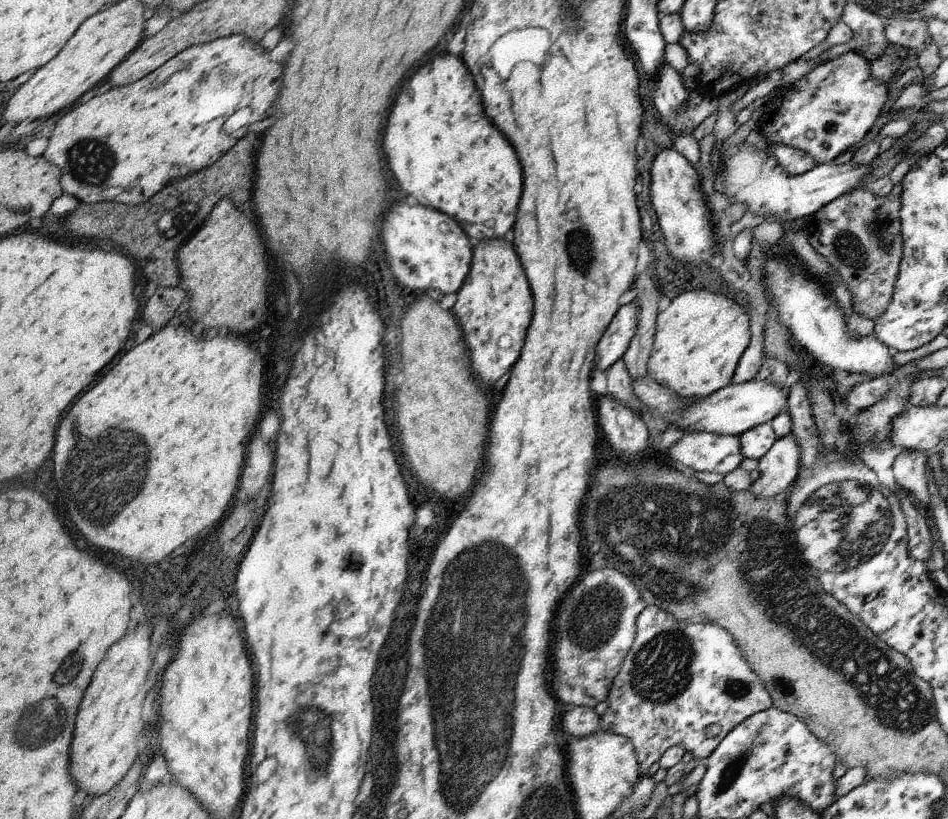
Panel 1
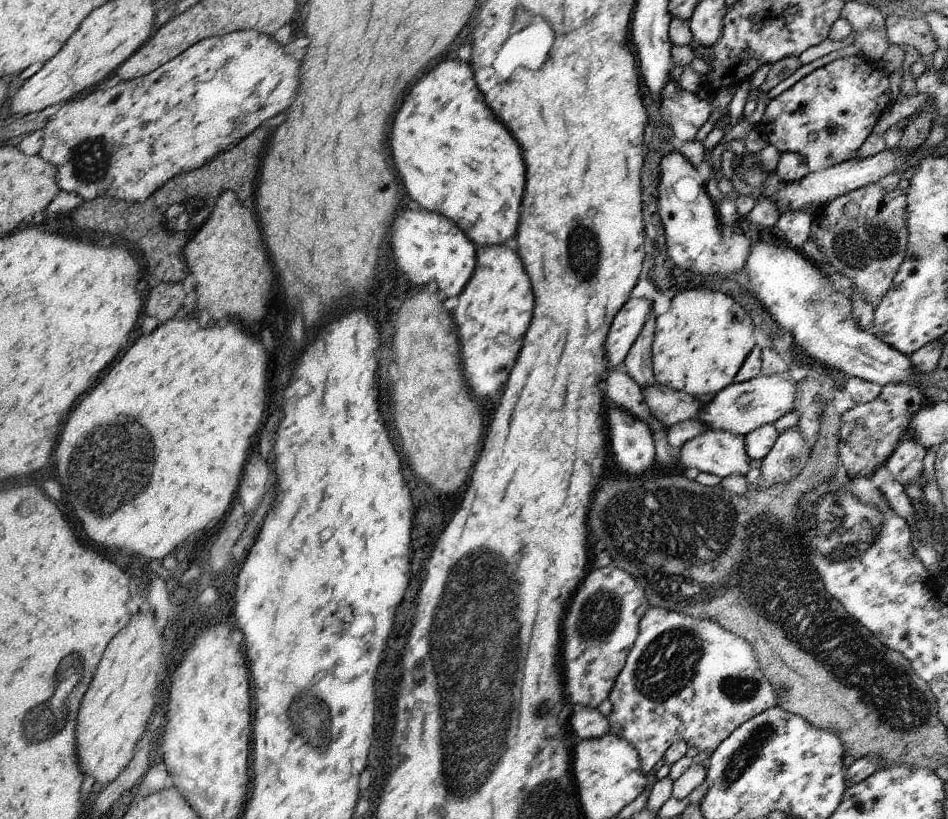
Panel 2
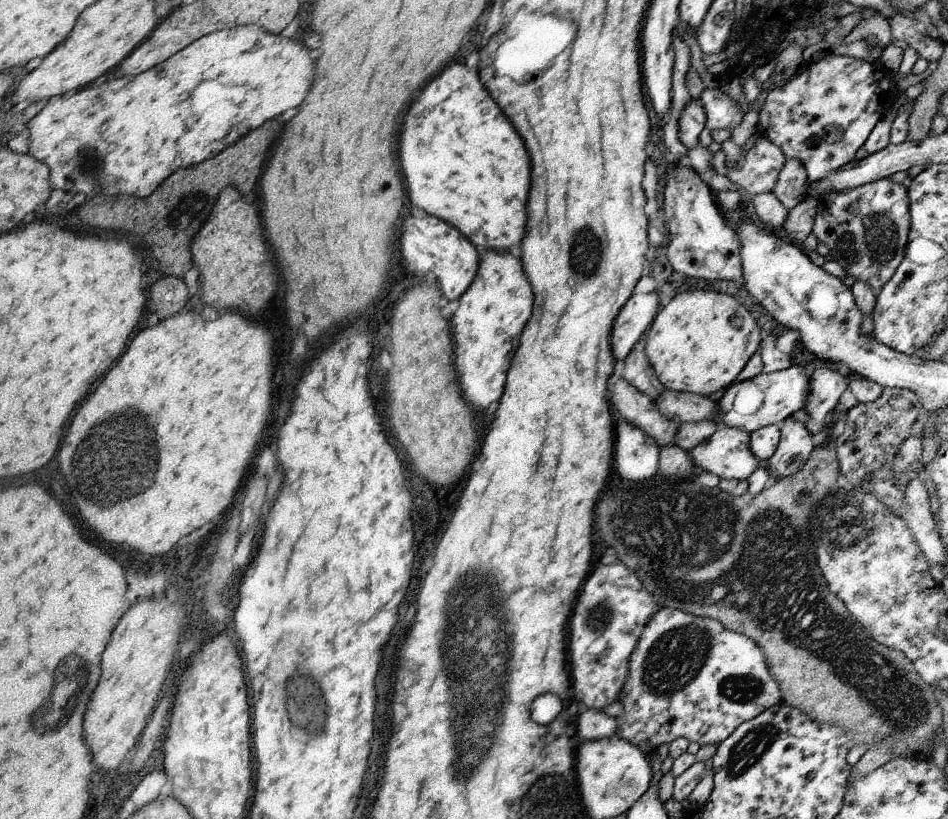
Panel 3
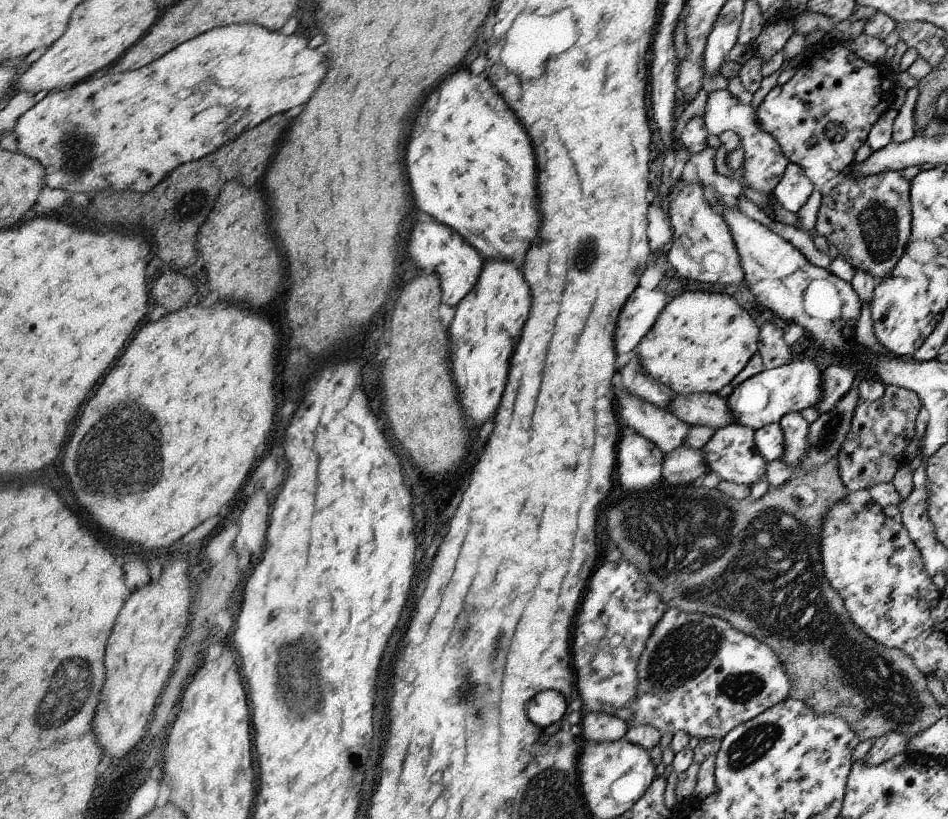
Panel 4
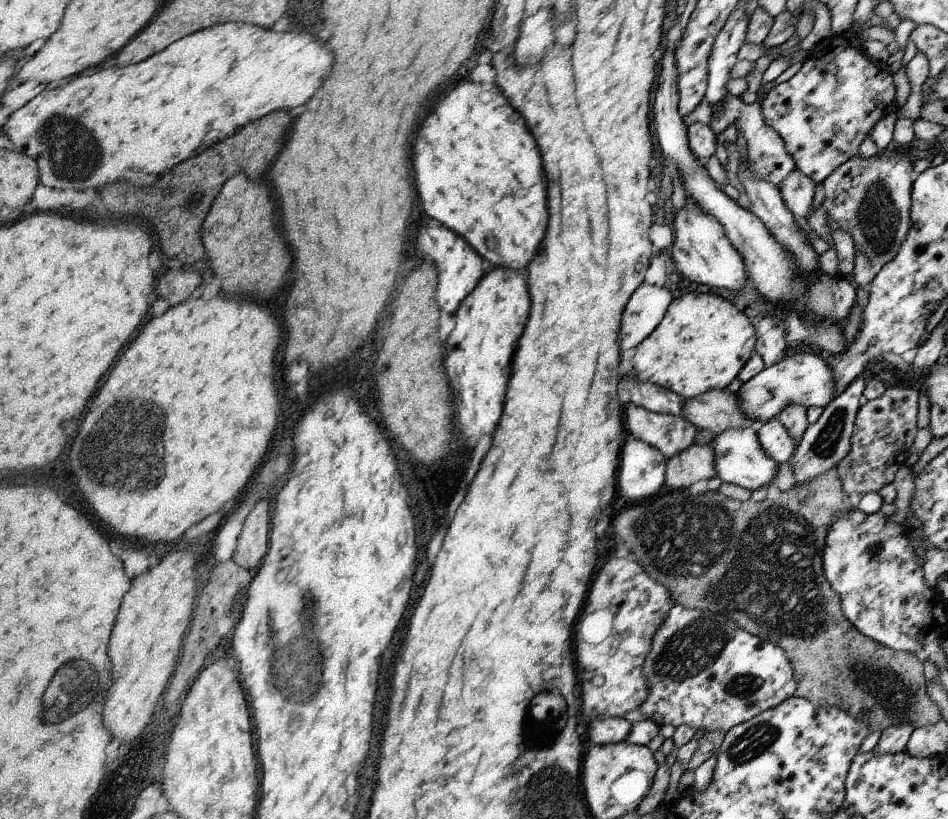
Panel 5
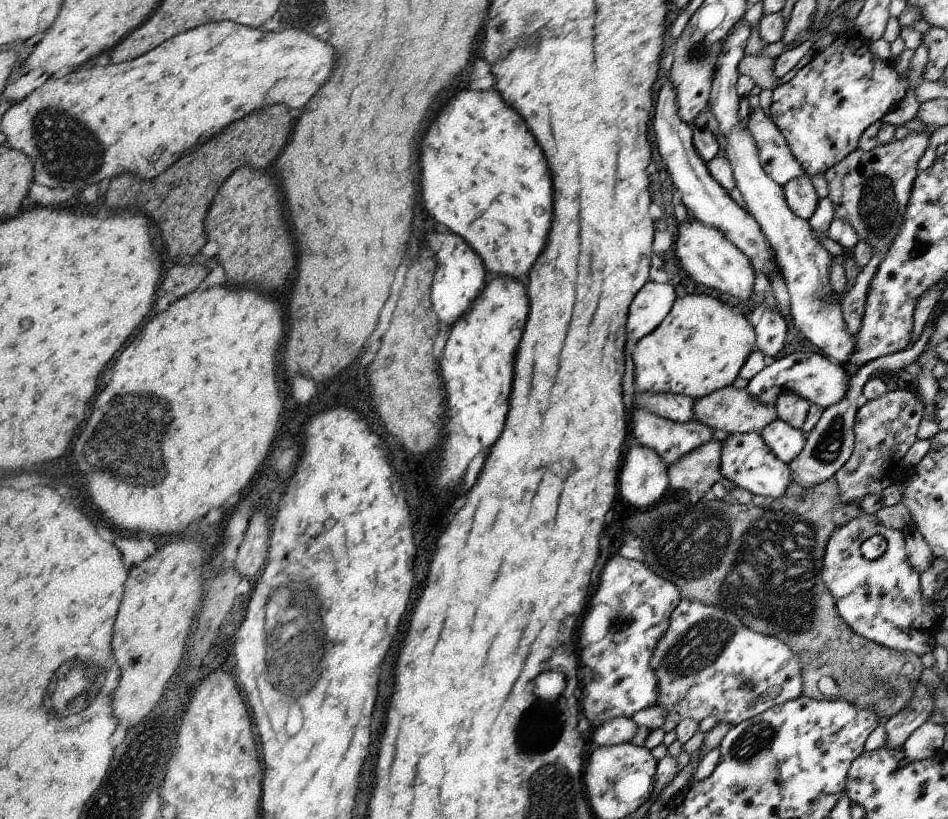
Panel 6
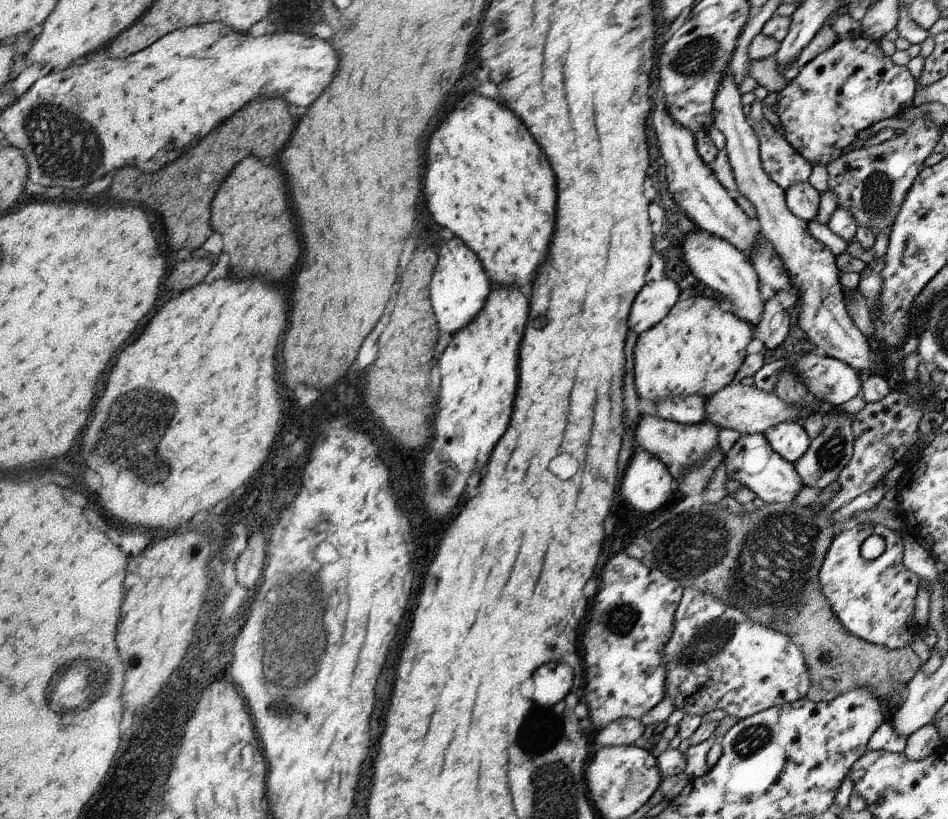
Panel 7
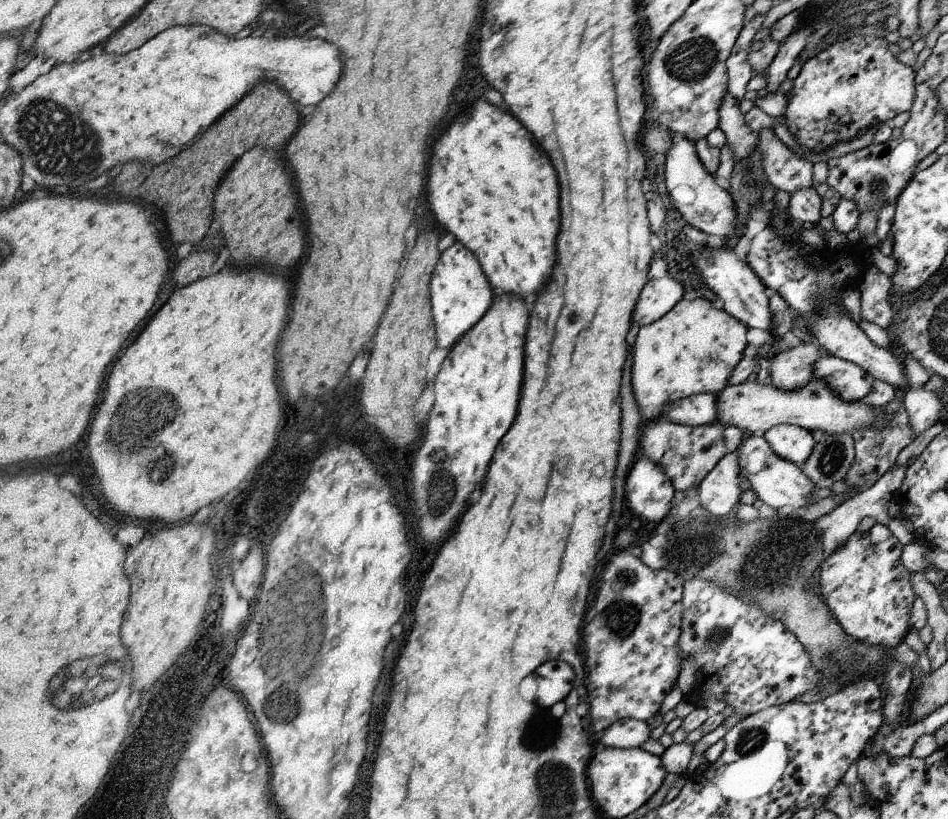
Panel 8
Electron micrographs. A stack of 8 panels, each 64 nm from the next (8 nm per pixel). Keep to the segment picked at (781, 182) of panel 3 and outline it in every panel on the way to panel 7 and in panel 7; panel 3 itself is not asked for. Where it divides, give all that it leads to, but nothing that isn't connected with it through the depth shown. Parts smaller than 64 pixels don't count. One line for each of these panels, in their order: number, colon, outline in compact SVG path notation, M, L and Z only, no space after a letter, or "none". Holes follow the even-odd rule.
4: M789 162L781 182L773 188L773 196L775 196L777 204L781 204L785 210L797 214L813 190L815 190L815 186L807 180L801 166Z
5: M793 170L779 186L779 194L781 200L785 204L785 208L799 218L807 218L807 212L811 208L811 200L815 194L815 182L805 176L801 170Z
6: M797 176L795 180L789 180L787 184L781 186L785 204L789 212L793 212L801 220L809 220L819 204L819 196L811 184L809 176Z
7: M809 182L793 184L791 188L785 190L785 202L787 202L789 212L805 222L811 222L815 218L815 212L819 206L819 196L821 194Z

